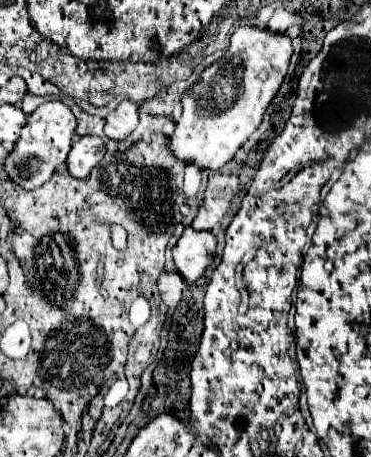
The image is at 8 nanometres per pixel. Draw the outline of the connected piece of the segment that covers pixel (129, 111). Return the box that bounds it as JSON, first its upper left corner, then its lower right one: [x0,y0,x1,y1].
[105,100,139,140]

